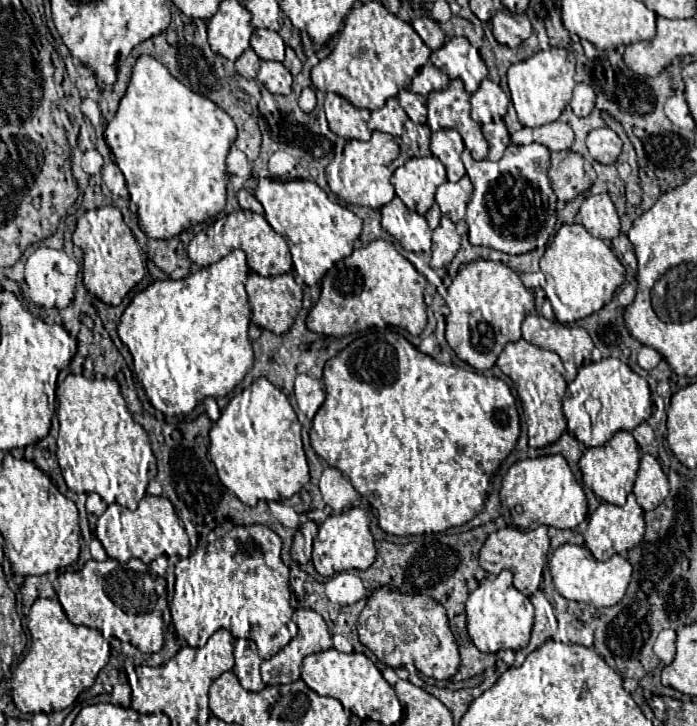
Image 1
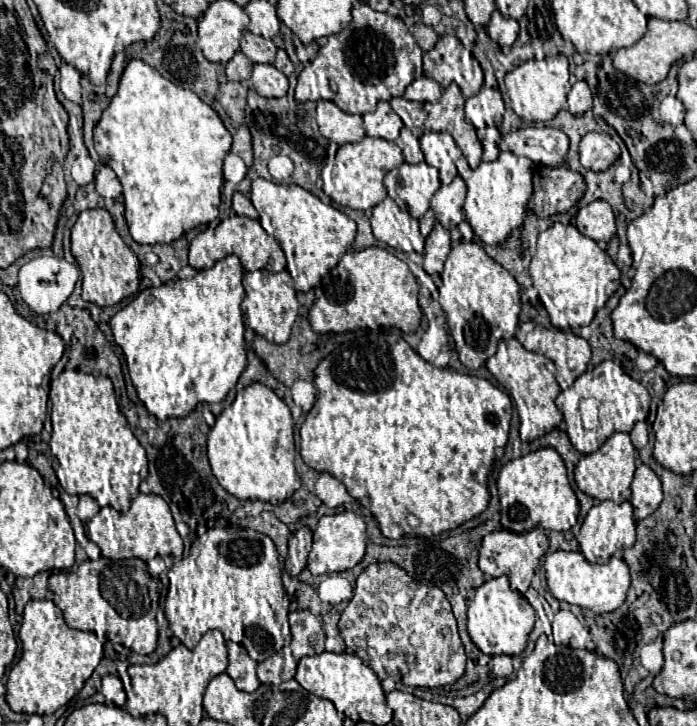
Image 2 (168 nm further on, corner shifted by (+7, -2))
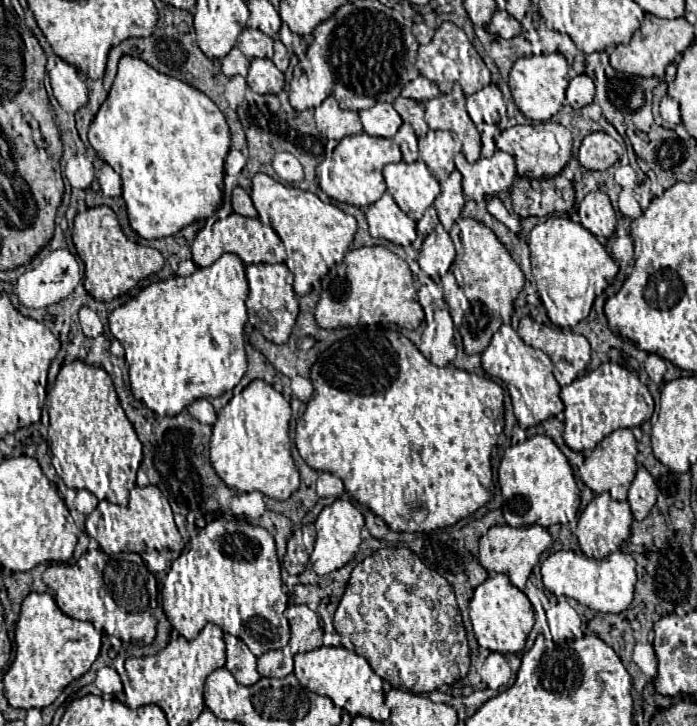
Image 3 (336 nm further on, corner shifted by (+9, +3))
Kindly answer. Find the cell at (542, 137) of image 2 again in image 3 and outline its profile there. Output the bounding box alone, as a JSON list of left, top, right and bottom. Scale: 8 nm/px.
[496,122,572,178]

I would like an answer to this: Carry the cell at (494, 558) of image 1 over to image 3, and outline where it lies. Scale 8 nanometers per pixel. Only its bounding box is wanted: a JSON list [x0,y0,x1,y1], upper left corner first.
[480,524,552,590]

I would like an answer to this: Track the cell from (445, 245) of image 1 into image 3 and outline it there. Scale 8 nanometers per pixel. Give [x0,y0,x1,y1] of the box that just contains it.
[418,224,456,278]

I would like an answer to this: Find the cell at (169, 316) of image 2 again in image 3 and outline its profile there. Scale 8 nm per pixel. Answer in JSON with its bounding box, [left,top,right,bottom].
[110,254,248,416]

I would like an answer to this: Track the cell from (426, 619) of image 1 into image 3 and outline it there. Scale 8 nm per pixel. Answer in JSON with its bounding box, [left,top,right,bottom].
[334,546,470,694]

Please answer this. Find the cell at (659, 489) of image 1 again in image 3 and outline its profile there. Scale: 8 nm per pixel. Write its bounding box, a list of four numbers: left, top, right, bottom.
[628,468,656,520]

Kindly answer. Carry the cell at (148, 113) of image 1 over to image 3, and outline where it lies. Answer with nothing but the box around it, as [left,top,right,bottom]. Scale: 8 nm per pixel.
[88,56,232,240]

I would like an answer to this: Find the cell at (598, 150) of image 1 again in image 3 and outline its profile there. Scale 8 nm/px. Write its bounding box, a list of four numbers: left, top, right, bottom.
[578,132,624,170]

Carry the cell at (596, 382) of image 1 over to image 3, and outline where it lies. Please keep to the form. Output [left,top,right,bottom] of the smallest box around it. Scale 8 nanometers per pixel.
[560,362,654,450]

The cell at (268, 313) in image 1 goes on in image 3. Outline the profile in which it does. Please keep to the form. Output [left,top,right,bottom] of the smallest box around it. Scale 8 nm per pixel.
[246,264,298,344]

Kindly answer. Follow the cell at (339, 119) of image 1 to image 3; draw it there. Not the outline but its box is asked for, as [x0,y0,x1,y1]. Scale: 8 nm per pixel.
[316,96,362,140]

